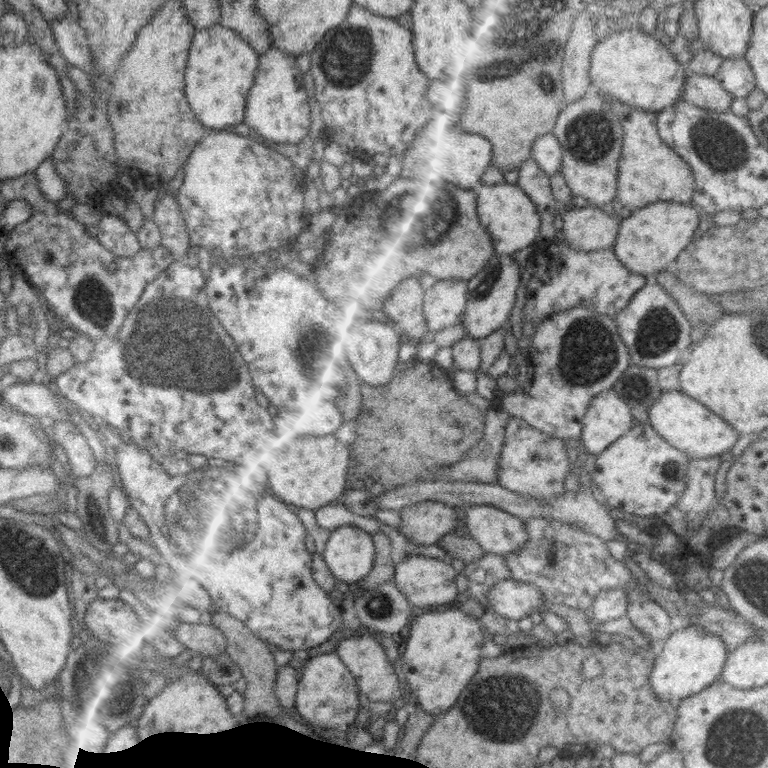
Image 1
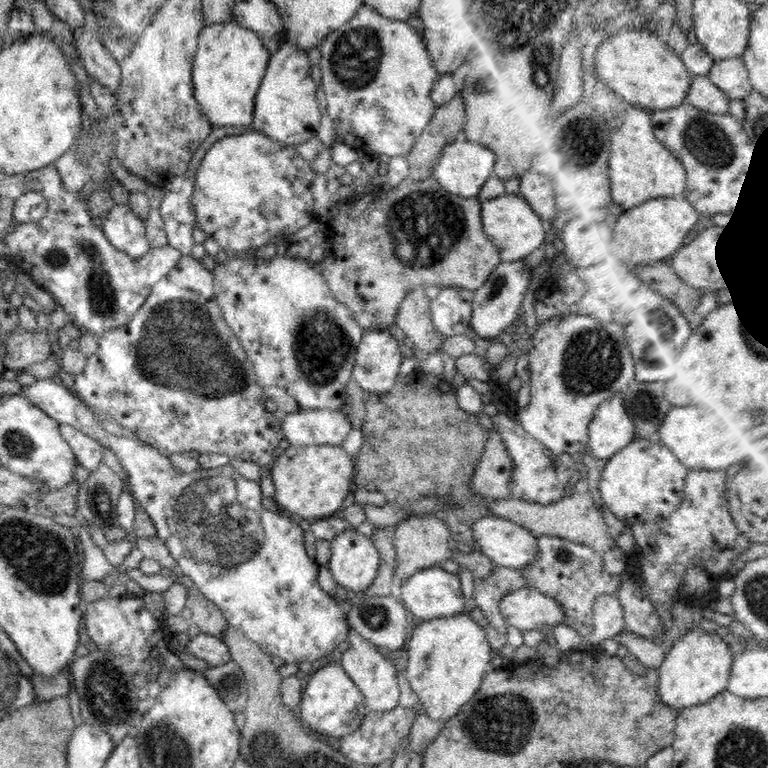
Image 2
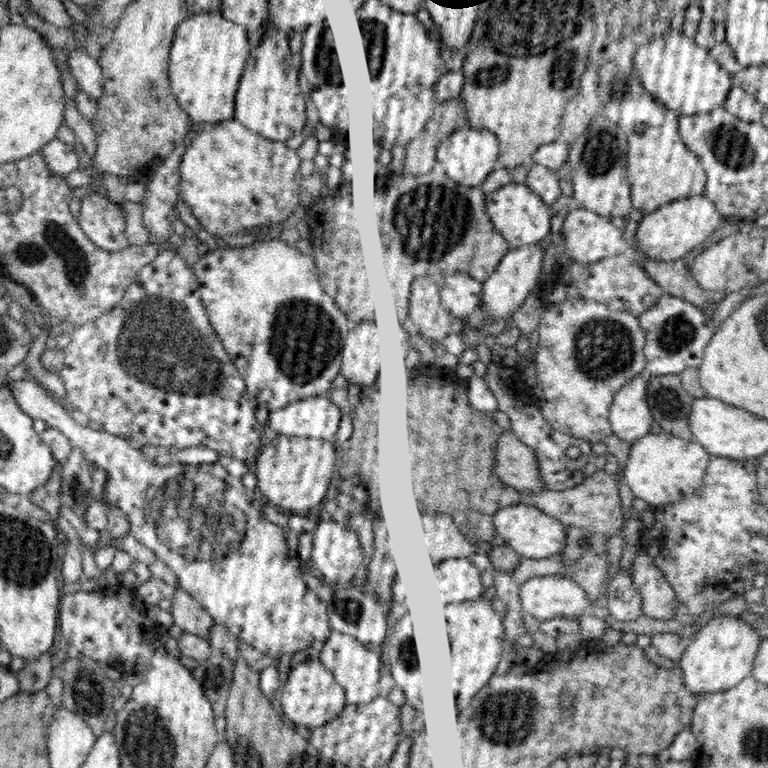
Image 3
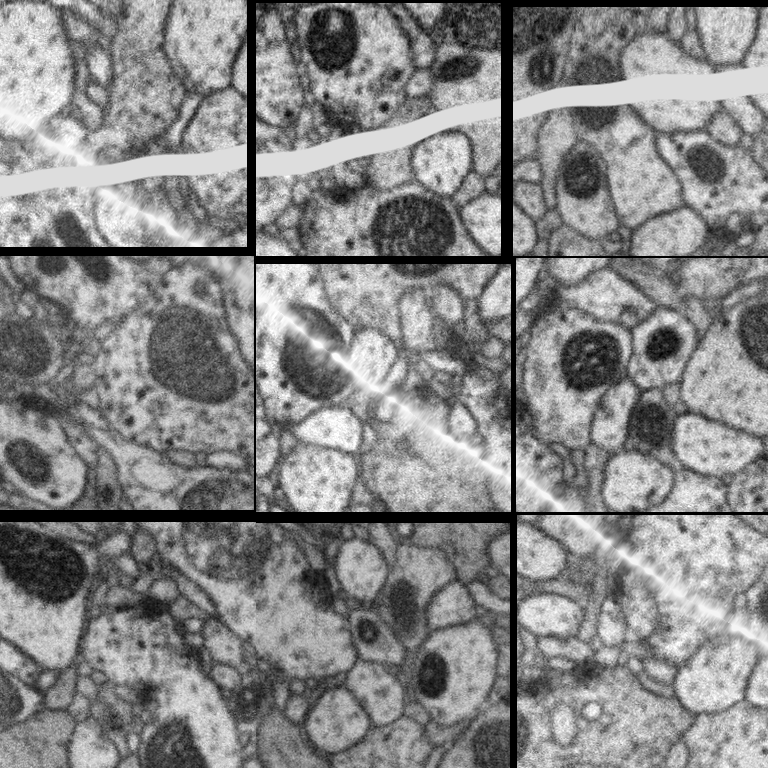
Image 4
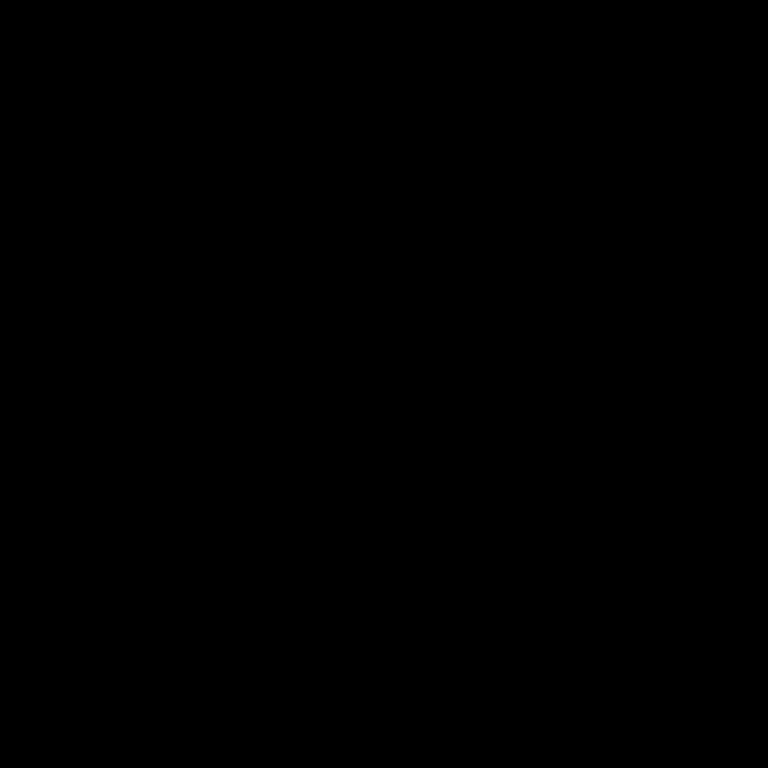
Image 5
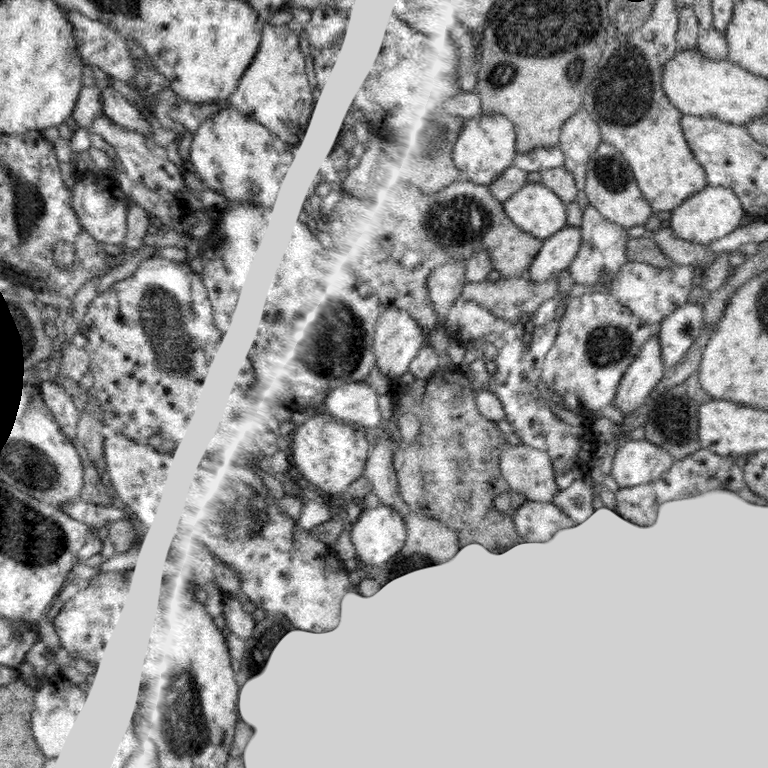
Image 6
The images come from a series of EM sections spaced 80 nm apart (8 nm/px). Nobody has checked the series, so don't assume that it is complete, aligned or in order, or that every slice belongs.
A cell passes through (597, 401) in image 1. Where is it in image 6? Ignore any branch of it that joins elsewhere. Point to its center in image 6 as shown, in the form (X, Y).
(646, 372)

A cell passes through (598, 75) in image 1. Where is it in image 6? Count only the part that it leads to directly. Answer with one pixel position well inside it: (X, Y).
(696, 87)

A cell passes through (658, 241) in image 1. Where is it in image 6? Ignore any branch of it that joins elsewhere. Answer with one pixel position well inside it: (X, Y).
(715, 212)

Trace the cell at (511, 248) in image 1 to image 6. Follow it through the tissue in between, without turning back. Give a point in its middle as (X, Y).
(534, 208)

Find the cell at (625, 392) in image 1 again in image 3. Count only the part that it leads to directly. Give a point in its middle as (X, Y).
(669, 403)

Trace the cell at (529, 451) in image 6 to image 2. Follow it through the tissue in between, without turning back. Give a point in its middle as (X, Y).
(493, 478)

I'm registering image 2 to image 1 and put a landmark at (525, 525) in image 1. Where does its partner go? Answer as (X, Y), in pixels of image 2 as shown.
(527, 538)

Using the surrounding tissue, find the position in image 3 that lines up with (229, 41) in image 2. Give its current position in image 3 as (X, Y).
(208, 37)

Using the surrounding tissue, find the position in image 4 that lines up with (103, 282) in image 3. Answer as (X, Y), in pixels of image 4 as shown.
(128, 293)

